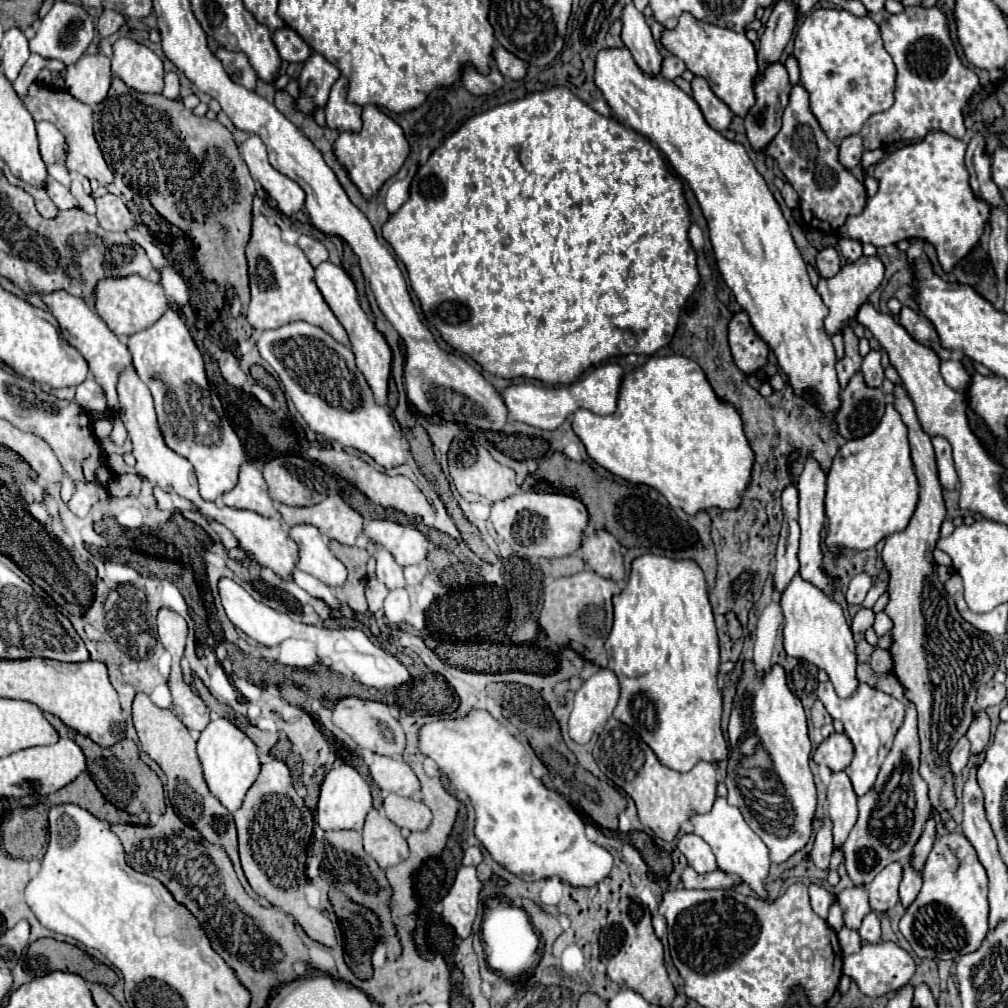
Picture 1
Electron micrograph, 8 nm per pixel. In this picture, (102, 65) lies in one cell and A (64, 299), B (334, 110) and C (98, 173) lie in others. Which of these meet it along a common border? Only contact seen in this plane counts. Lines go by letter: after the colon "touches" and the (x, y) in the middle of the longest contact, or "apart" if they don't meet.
A: apart
B: apart
C: touches (77, 99)

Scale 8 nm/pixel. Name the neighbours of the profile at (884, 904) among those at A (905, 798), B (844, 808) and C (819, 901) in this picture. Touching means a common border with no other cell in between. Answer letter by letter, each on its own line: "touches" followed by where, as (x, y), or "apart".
A: touches (883, 869)
B: apart
C: apart

